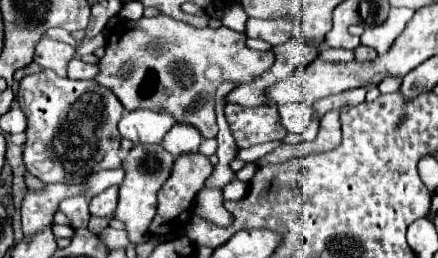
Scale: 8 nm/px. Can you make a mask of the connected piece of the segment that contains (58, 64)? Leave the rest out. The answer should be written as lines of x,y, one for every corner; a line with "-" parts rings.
43,36
43,40
37,44
35,48
35,62
41,64
43,68
51,68
55,70
59,76
67,74
67,60
71,60
75,54
75,48
63,42
55,42
49,40
47,36

